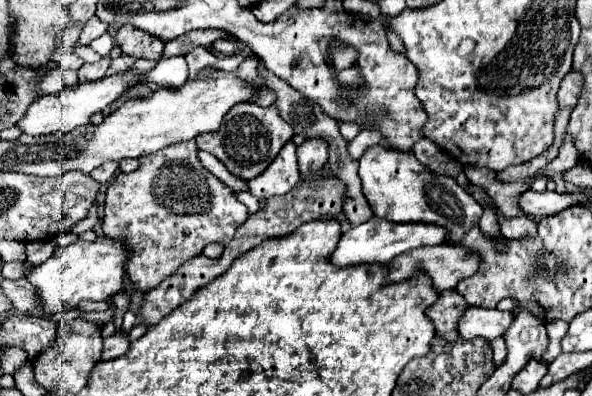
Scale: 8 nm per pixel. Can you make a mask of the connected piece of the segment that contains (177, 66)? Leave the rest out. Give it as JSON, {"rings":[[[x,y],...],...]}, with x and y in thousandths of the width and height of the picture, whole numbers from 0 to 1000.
{"rings":[[[284,146],[270,152],[264,172],[250,182],[250,207],[267,212],[270,222],[301,222],[318,197],[318,162],[311,146]]]}

